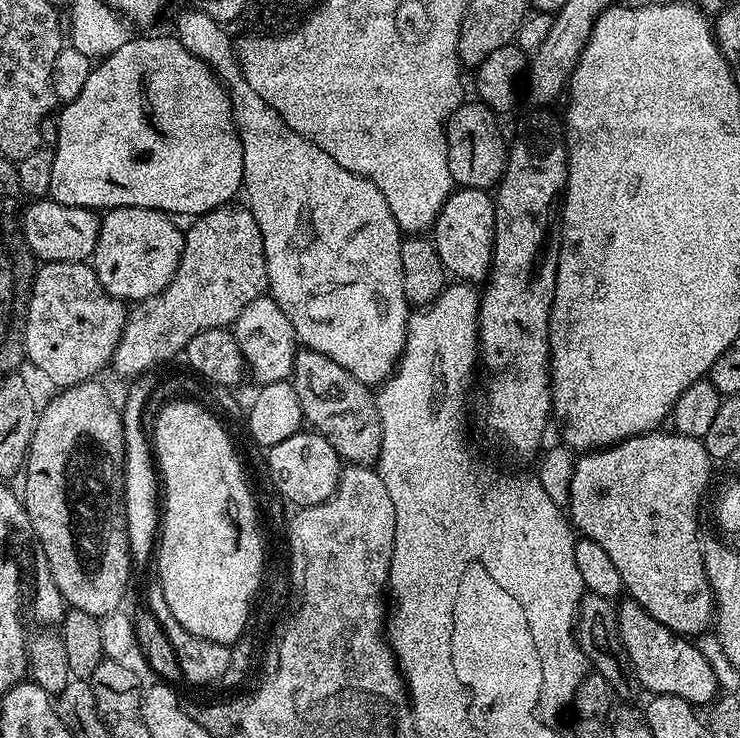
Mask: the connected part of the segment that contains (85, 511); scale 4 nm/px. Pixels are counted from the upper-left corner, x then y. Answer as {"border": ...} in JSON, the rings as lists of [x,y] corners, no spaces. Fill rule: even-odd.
{"border":[[[85,382],[82,384],[75,384],[73,388],[66,388],[60,391],[57,391],[55,394],[56,397],[53,398],[52,401],[49,402],[48,405],[43,405],[42,411],[39,413],[38,419],[36,421],[36,429],[34,430],[34,434],[32,435],[32,441],[30,442],[30,446],[28,447],[28,458],[26,461],[26,467],[23,469],[22,477],[24,476],[24,492],[22,491],[22,503],[24,505],[24,509],[26,510],[26,514],[30,518],[30,522],[32,523],[32,528],[36,532],[36,536],[40,539],[40,545],[42,546],[42,550],[46,554],[46,562],[50,566],[50,574],[54,578],[54,582],[58,586],[58,590],[62,594],[62,598],[64,599],[65,605],[71,606],[72,608],[77,608],[78,610],[82,610],[86,614],[90,614],[91,616],[97,618],[103,618],[108,616],[111,612],[117,611],[121,607],[120,604],[124,600],[124,591],[128,588],[128,570],[133,567],[132,558],[131,558],[131,550],[128,549],[128,540],[127,540],[127,520],[126,520],[126,510],[124,509],[124,442],[123,442],[123,422],[121,420],[121,409],[119,407],[112,405],[112,400],[108,397],[108,392],[103,388],[102,385],[96,384],[97,382]]]}

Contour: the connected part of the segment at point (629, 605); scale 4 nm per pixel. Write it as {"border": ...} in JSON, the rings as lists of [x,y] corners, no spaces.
{"border":[[[631,598],[619,601],[616,621],[620,631],[620,645],[628,655],[635,683],[639,687],[641,684],[648,694],[677,696],[693,706],[708,706],[717,699],[718,687],[714,671],[706,658],[699,653],[695,643],[676,635],[666,626],[662,626],[662,622],[650,618],[650,614],[646,614],[646,610],[642,610],[642,606],[638,606],[638,602]]]}

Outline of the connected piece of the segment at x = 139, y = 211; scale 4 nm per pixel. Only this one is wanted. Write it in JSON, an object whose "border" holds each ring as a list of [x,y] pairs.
{"border":[[[146,207],[111,208],[101,217],[98,242],[90,260],[107,293],[124,302],[139,302],[160,293],[172,281],[184,253],[184,232],[175,222],[169,213]]]}

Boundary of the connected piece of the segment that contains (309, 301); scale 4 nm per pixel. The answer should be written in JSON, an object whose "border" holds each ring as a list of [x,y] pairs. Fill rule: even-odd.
{"border":[[[195,10],[195,12],[177,14],[174,35],[177,40],[182,42],[182,46],[186,46],[186,50],[190,50],[190,54],[197,56],[212,71],[212,75],[220,79],[221,84],[228,91],[228,101],[232,103],[232,123],[238,129],[242,146],[242,166],[244,167],[242,196],[248,199],[245,200],[246,207],[250,210],[250,214],[254,214],[264,239],[264,257],[268,271],[267,291],[274,298],[274,302],[278,302],[278,306],[282,306],[282,314],[286,314],[286,318],[290,318],[290,326],[294,326],[294,334],[303,347],[314,350],[318,354],[326,354],[326,358],[338,362],[338,366],[342,366],[342,370],[346,370],[354,378],[358,378],[358,382],[369,386],[379,386],[392,375],[396,363],[400,361],[400,356],[404,353],[404,343],[408,337],[410,305],[402,290],[402,258],[400,257],[402,233],[398,222],[394,218],[394,214],[390,214],[390,206],[386,206],[386,198],[382,198],[382,190],[378,190],[378,186],[373,180],[367,180],[365,176],[359,176],[346,170],[346,166],[338,166],[338,162],[334,162],[334,158],[330,158],[330,154],[326,154],[326,150],[322,150],[317,144],[310,142],[290,126],[286,126],[284,119],[266,102],[262,102],[262,98],[258,98],[254,86],[250,86],[250,82],[246,82],[246,78],[243,77],[239,59],[236,56],[236,48],[234,43],[232,44],[231,38],[228,37],[228,31],[229,29],[225,25],[218,23],[214,18],[208,17],[201,10]]]}

